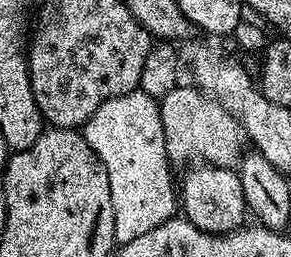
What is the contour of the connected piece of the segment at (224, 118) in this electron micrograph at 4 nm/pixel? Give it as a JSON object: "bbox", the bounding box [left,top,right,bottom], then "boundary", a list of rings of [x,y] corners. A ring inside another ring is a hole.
{"bbox":[159,85,247,168],"boundary":[[[181,85],[164,95],[159,104],[164,144],[171,164],[203,163],[233,168],[239,162],[246,149],[247,135],[240,122],[212,96],[195,86]]]}

